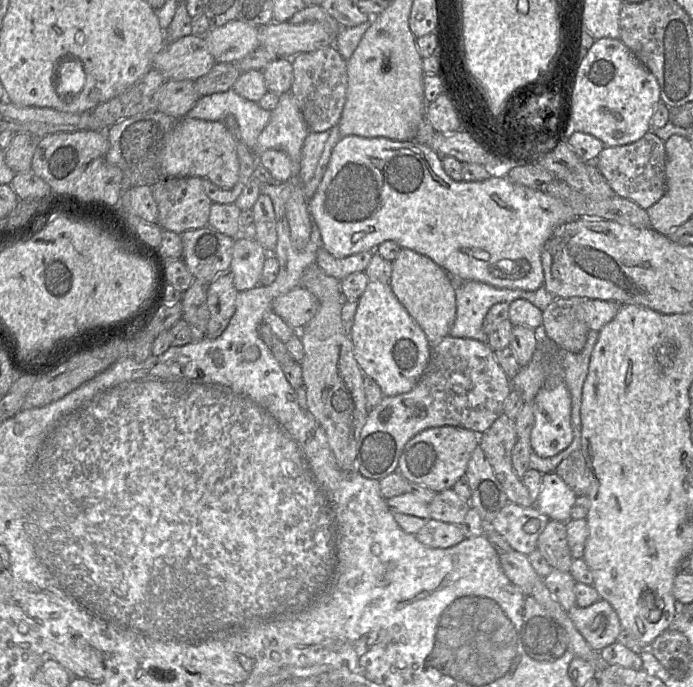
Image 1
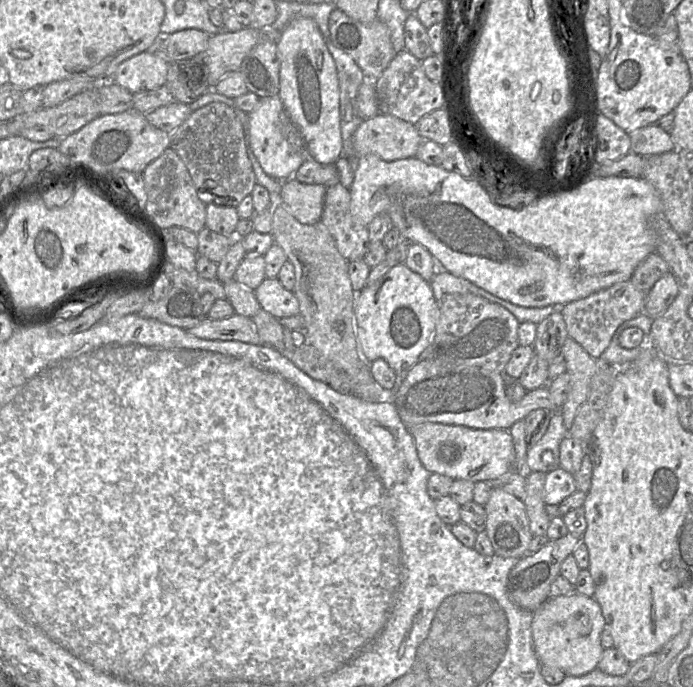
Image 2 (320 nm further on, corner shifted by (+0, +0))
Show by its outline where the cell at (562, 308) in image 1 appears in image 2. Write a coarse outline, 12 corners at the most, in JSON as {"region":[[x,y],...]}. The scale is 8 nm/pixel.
{"region":[[629,279],[559,308],[568,335],[598,359],[643,312]]}

